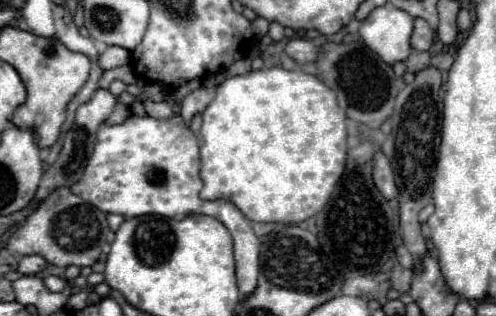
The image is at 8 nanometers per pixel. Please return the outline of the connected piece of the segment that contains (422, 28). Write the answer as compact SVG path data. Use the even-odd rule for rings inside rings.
M415 18L415 28L411 34L411 46L415 50L429 50L431 40L433 40L433 30L429 28L429 24L423 18Z

